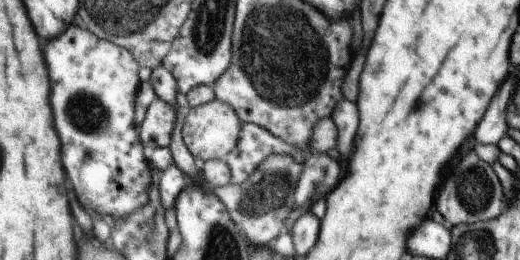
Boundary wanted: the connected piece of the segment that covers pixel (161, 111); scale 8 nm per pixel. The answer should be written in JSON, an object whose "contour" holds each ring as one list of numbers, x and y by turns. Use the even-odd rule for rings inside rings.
{"contour":[[156,99,146,111,144,120,138,125,138,140,144,144,145,154,155,148,168,148,176,126,176,109,172,104]]}

